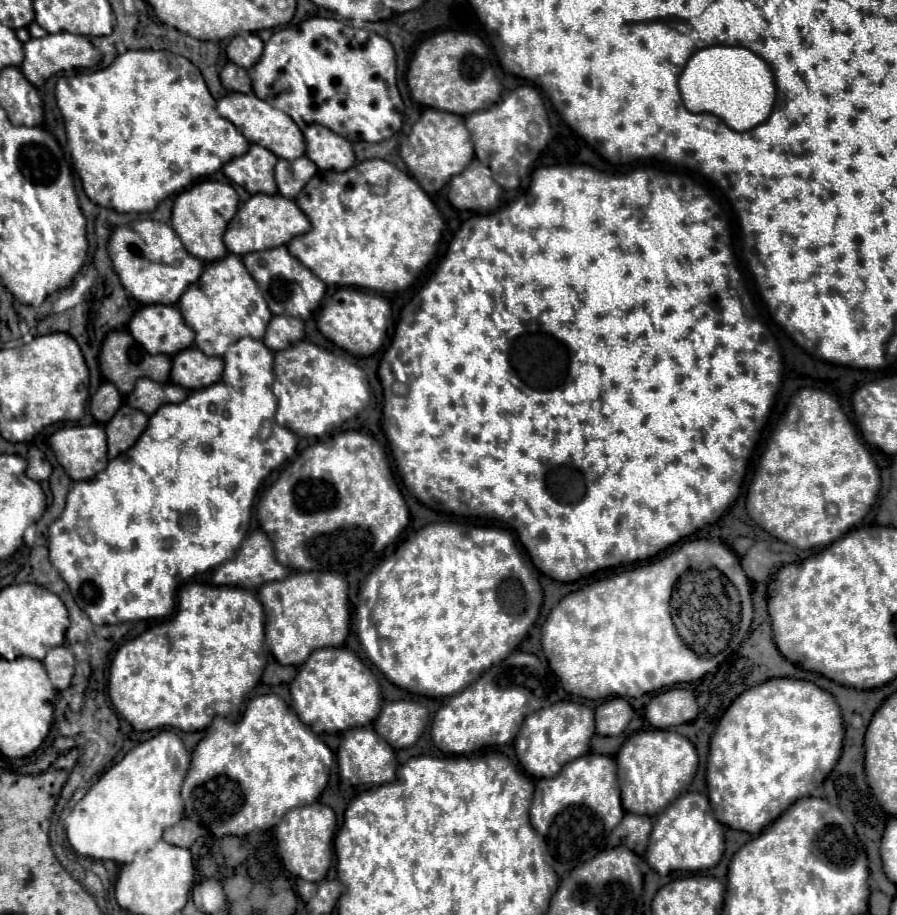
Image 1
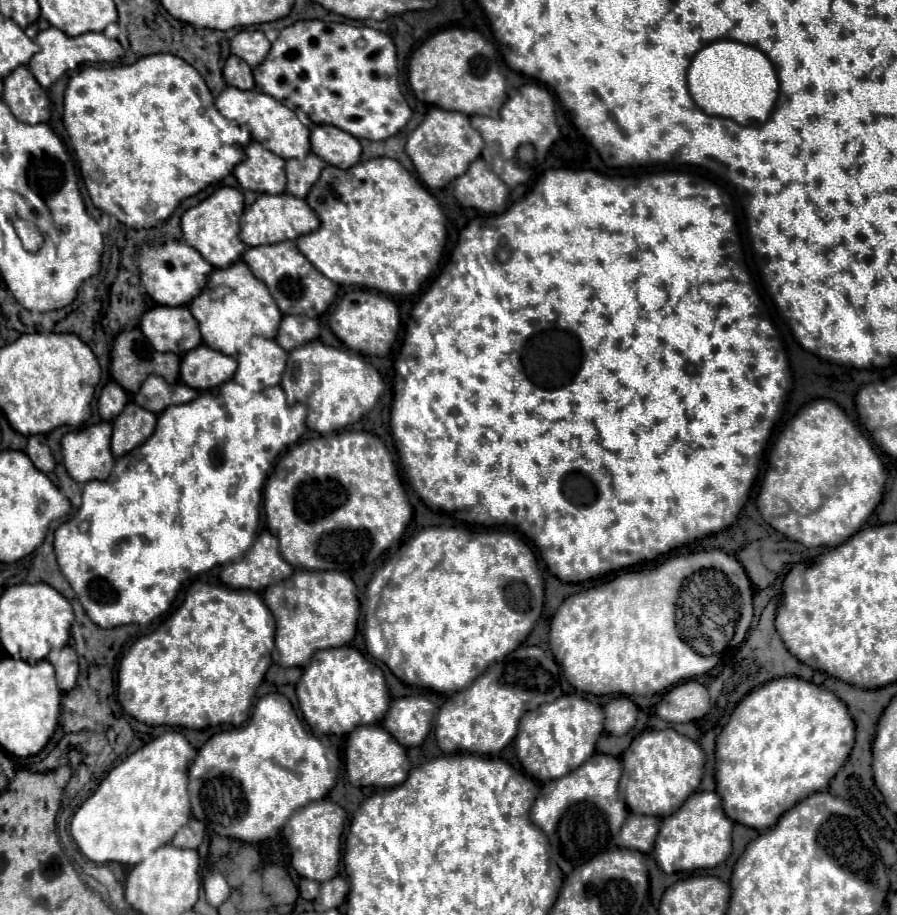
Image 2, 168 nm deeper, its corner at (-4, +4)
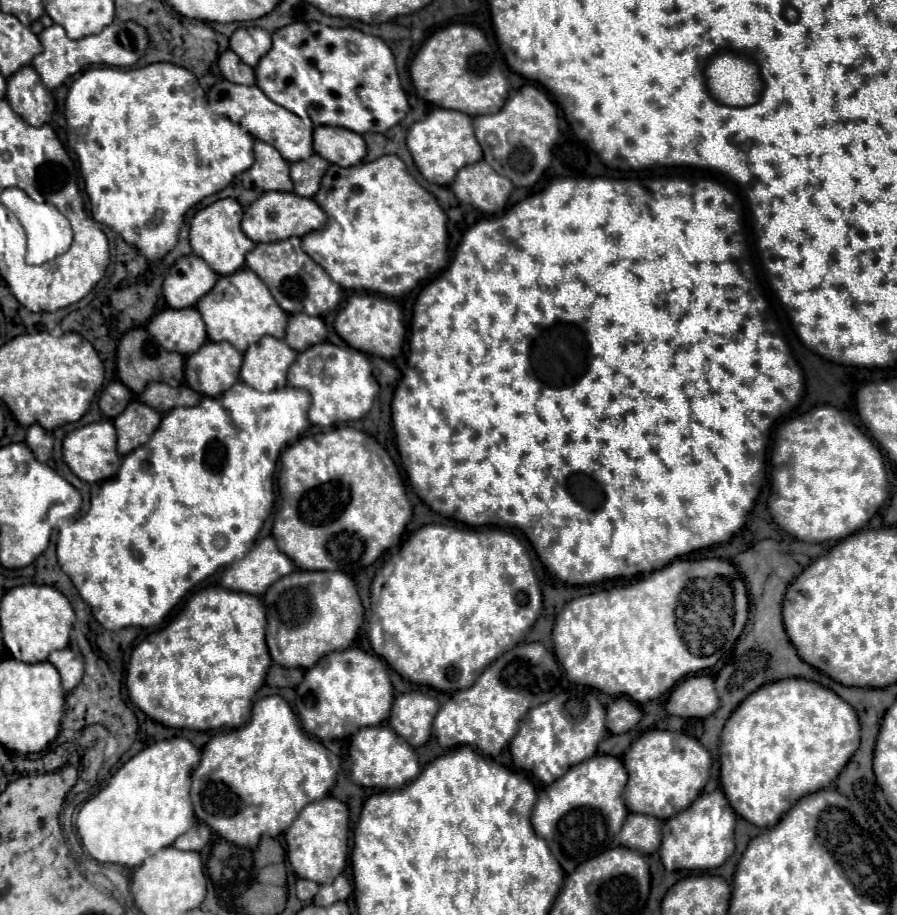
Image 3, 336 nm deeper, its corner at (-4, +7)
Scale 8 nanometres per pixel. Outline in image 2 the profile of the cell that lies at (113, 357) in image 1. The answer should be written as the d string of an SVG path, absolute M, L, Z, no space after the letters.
M126 329L114 339L110 351L110 373L114 381L120 383L128 393L136 393L136 389L140 389L140 381L144 381L144 377L148 375L158 375L168 383L176 383L178 371L180 371L180 357L176 353L156 353L152 345L148 345L140 329Z

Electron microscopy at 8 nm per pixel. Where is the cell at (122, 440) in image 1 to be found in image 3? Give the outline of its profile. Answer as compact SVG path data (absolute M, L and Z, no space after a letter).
M132 400L128 404L128 410L124 410L124 414L114 420L118 432L118 454L126 456L132 450L144 446L144 442L148 442L148 438L158 428L160 420L160 412L152 410L150 406L144 406L138 400Z

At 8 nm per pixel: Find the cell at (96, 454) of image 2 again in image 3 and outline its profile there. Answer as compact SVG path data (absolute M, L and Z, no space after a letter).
M102 420L102 422L92 422L82 428L72 430L64 438L64 462L70 466L70 470L84 482L92 484L98 480L112 478L122 462L122 456L116 452L116 428L112 420Z

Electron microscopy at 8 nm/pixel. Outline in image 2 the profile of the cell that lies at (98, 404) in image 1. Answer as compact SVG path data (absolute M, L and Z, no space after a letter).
M110 381L102 393L100 393L100 399L98 399L98 411L100 411L100 417L104 421L112 421L120 415L120 411L124 409L124 405L128 403L130 395L114 381Z

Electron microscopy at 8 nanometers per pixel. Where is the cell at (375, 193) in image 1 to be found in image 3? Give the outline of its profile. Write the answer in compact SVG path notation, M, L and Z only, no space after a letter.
M382 156L374 162L362 162L350 168L330 164L322 186L314 200L328 214L324 228L314 230L302 238L304 252L328 270L330 278L346 290L368 290L390 298L398 298L414 290L422 280L436 276L446 268L446 214L436 198L424 190L406 170L398 156Z

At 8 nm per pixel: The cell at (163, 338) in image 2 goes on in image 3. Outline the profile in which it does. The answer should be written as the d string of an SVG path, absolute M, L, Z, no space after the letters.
M196 308L162 310L148 324L148 332L162 348L184 356L194 354L202 344L208 342L204 320Z

